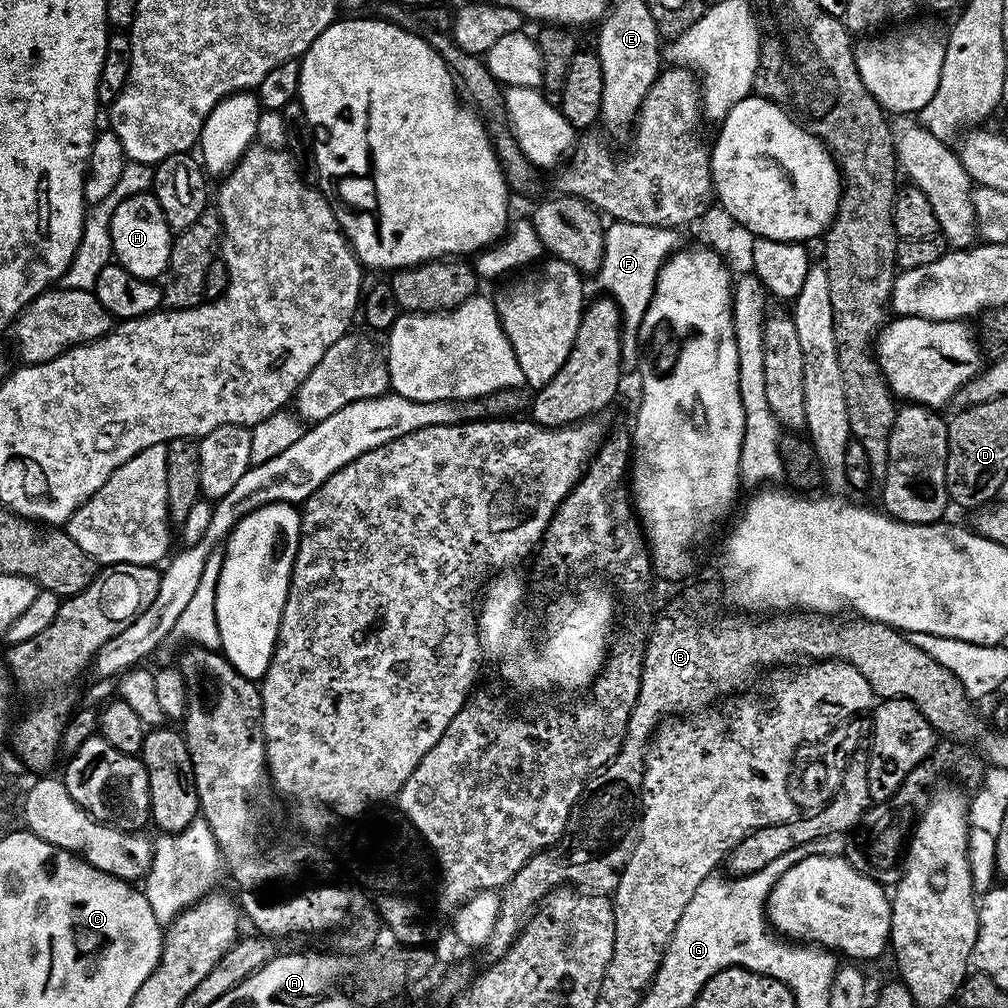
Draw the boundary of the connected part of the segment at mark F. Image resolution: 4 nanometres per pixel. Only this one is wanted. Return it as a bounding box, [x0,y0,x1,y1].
[594,221,679,373]

